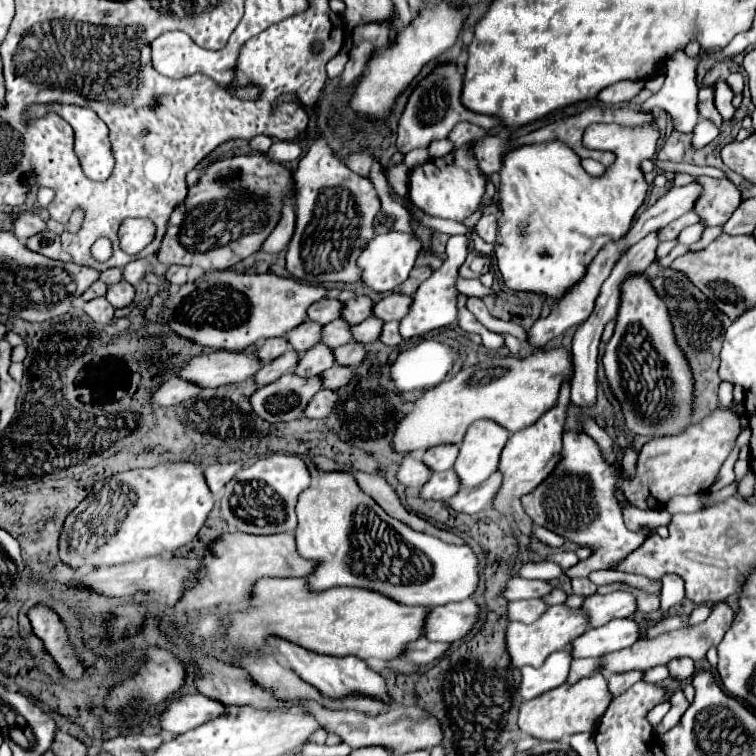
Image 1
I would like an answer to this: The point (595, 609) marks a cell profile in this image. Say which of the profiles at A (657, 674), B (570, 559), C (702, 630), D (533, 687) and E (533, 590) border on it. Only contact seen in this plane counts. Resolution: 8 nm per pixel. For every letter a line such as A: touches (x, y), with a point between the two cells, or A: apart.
A: apart
B: apart
C: apart
D: apart
E: apart

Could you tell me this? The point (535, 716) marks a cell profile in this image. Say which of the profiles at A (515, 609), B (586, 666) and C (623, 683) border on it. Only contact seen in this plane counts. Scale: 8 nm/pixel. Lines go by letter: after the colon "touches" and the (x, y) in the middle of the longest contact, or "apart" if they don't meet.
A: apart
B: touches (584, 677)
C: touches (608, 687)

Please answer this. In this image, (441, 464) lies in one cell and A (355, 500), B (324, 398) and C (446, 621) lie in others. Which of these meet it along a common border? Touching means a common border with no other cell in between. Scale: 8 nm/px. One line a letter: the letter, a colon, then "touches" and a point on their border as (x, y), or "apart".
A: apart
B: apart
C: apart

